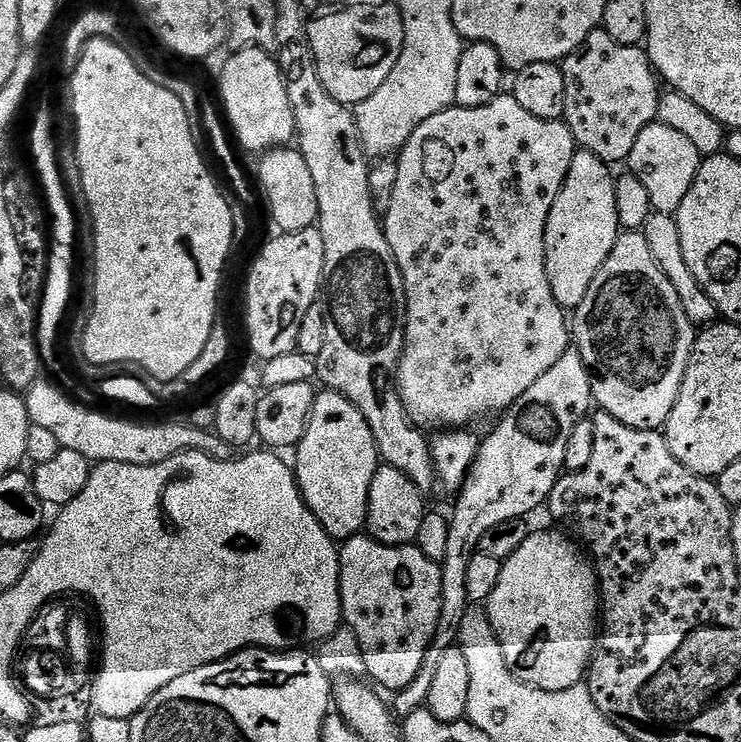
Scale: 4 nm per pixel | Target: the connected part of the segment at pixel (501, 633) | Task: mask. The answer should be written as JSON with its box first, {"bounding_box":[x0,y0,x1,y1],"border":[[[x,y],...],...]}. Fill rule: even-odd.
{"bounding_box":[486,531,598,692],"border":[[[533,531],[528,535],[503,561],[498,586],[486,601],[488,620],[502,646],[506,666],[522,682],[547,692],[570,690],[585,679],[598,639],[595,567],[560,532]]]}

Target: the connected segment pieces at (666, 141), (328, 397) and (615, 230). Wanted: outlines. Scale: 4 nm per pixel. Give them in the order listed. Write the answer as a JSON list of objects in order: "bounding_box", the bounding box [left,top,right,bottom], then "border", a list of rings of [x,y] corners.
[{"bounding_box":[626,122,702,214],"border":[[[653,122],[647,124],[638,134],[638,142],[634,142],[634,150],[629,154],[626,164],[631,175],[642,182],[642,187],[650,193],[653,212],[670,212],[675,214],[678,206],[682,206],[682,198],[690,194],[690,186],[694,186],[694,178],[698,174],[702,157],[700,151],[686,138],[686,134],[678,134],[678,130],[670,130],[670,126]]]},{"bounding_box":[294,391,382,542],"border":[[[321,391],[294,455],[296,484],[322,530],[326,530],[326,534],[337,542],[361,535],[368,522],[370,482],[374,482],[374,474],[382,461],[374,434],[366,418],[362,418],[358,406],[342,394]]]},{"bounding_box":[546,150,622,310],"border":[[[583,150],[571,153],[566,164],[562,190],[554,198],[550,218],[546,222],[546,278],[550,278],[550,290],[565,310],[582,306],[582,298],[590,290],[590,282],[602,270],[602,262],[610,258],[614,242],[622,231],[618,222],[618,205],[614,203],[616,176],[602,158]]]}]

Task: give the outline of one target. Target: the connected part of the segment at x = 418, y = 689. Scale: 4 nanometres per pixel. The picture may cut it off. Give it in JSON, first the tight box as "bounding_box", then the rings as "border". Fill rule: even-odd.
{"bounding_box":[394,350,593,718],"border":[[[569,350],[499,417],[500,425],[488,437],[485,435],[481,439],[476,461],[455,497],[456,509],[450,512],[446,558],[439,561],[442,610],[438,614],[438,626],[434,630],[432,644],[426,650],[426,658],[422,658],[422,670],[414,674],[414,682],[410,682],[410,686],[395,693],[394,712],[397,717],[403,718],[427,705],[430,686],[442,654],[446,654],[448,648],[457,647],[462,618],[470,607],[466,594],[467,568],[483,536],[499,523],[528,518],[535,508],[543,509],[547,505],[549,494],[566,472],[566,442],[570,442],[576,423],[585,419],[593,408],[592,374],[586,362],[582,362],[582,354]]]}

